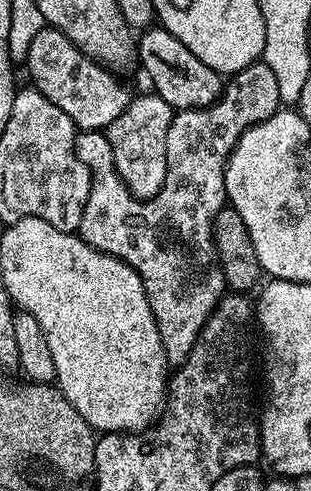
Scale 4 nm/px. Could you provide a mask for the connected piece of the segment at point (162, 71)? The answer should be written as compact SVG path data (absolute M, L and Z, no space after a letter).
M162 26L152 27L140 35L137 54L154 86L154 93L172 109L208 108L222 95L223 81L220 73L205 66L187 46L173 38Z

